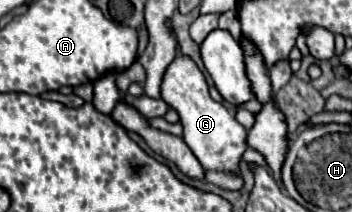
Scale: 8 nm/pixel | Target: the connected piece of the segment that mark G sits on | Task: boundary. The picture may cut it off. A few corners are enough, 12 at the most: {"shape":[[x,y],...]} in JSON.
{"shape":[[178,55],[160,97],[204,169],[238,171],[246,129]]}

